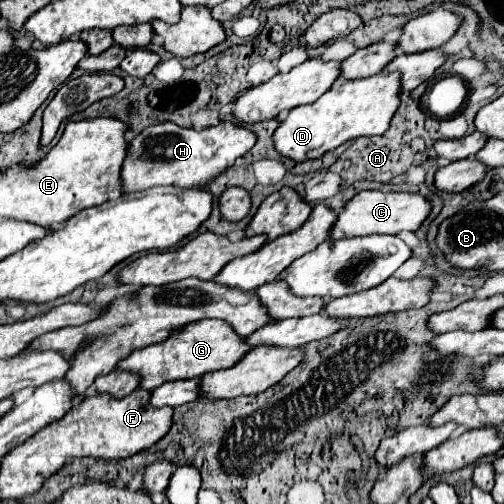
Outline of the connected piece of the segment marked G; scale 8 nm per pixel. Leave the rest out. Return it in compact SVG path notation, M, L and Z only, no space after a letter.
M201 320L195 324L189 324L183 332L171 336L169 340L161 344L153 344L141 350L133 350L127 358L123 358L117 368L121 370L133 370L141 374L141 388L153 390L169 380L187 380L187 378L201 378L207 372L215 372L221 368L231 368L249 352L249 344L245 344L245 338L237 336L233 328L229 328L223 320Z

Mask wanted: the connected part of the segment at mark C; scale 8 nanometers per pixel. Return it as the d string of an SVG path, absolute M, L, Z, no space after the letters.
M367 190L357 194L351 202L347 202L345 210L339 214L331 238L355 238L365 234L399 234L403 230L419 230L425 218L429 216L433 204L423 194L415 192L379 192L379 190Z

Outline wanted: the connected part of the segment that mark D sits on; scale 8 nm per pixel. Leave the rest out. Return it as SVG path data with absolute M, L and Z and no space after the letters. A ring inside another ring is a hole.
M379 72L369 78L357 78L347 82L337 80L333 88L327 90L319 100L315 100L313 104L297 106L289 112L289 116L281 122L273 136L275 148L287 158L303 162L309 158L319 158L347 140L383 134L399 108L399 94L401 94L399 72Z

